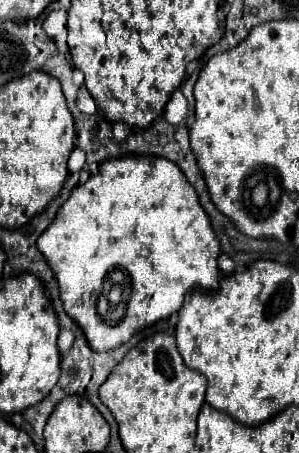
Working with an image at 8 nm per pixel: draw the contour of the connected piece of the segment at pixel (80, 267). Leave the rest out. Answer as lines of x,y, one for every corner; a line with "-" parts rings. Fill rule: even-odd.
127,154
105,160
99,166
97,174
89,176
85,184
73,188
71,196
57,210
53,222
39,236
37,248
43,252
55,272
65,312
83,328
87,342
91,344
91,348
95,348
95,352
117,348
119,344
127,342
137,330
151,326
157,320
169,318
181,308
183,296
191,288
205,286
207,290
215,290
219,288
221,278
217,266
221,246
211,228
209,216
199,204
195,188
191,188
185,174
179,166
175,166
175,162
159,156
-
113,270
121,270
127,276
125,282
131,284
131,296
125,316
115,324
107,324
97,314
97,298
103,292
105,278

